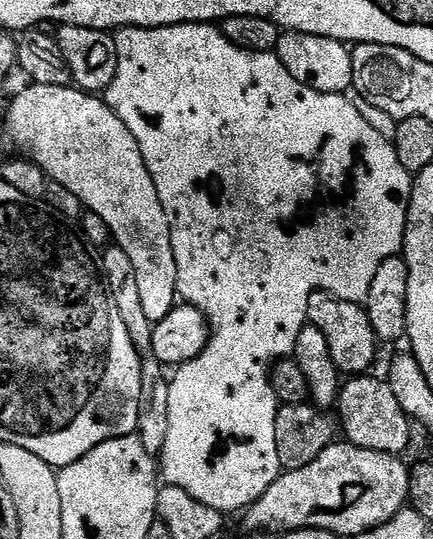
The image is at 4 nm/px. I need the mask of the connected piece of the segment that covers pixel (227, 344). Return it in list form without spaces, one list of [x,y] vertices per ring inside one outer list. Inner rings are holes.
[[[215,23],[175,24],[161,28],[121,28],[115,33],[118,46],[118,74],[110,82],[102,99],[126,122],[130,134],[142,150],[146,170],[154,178],[154,190],[158,190],[158,202],[166,210],[170,222],[170,246],[174,246],[174,262],[178,266],[176,291],[185,305],[192,305],[201,311],[208,320],[211,336],[200,356],[180,365],[171,377],[170,390],[170,427],[166,434],[166,446],[162,453],[164,460],[164,484],[178,484],[190,498],[202,502],[202,506],[213,508],[225,514],[239,513],[255,504],[276,478],[281,474],[278,462],[278,442],[274,442],[274,422],[278,401],[276,389],[272,386],[272,365],[277,360],[287,360],[296,351],[298,334],[309,323],[308,307],[310,298],[317,290],[329,292],[339,300],[351,304],[367,305],[370,294],[370,280],[378,271],[378,266],[386,258],[401,251],[408,207],[412,197],[413,173],[398,162],[396,145],[396,125],[398,121],[386,110],[370,106],[366,98],[353,95],[352,104],[347,95],[335,92],[326,94],[298,82],[275,52],[251,52],[242,50],[226,38],[226,34]]]

